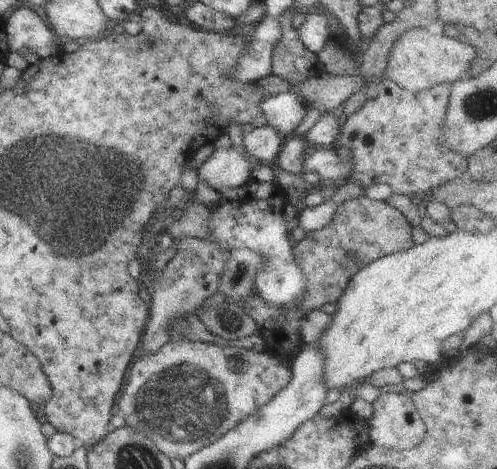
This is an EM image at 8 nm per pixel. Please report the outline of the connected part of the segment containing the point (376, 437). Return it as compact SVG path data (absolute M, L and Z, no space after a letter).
M382 393L373 403L373 415L369 426L369 442L372 446L388 450L407 451L418 446L425 437L425 422L416 410L409 394Z

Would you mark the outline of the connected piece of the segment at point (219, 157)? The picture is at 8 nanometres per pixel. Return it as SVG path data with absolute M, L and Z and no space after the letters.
M232 144L229 149L216 149L210 157L197 168L198 181L204 182L214 191L222 186L242 186L249 182L256 162L241 149Z

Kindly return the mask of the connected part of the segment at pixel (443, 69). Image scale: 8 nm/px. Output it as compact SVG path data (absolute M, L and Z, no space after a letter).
M412 27L393 42L382 79L390 79L412 92L420 92L442 83L454 83L470 69L474 58L476 50L472 46L446 38L446 34L437 35L425 28Z

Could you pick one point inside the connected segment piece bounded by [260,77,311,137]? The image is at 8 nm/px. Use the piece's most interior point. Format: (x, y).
(284, 112)

